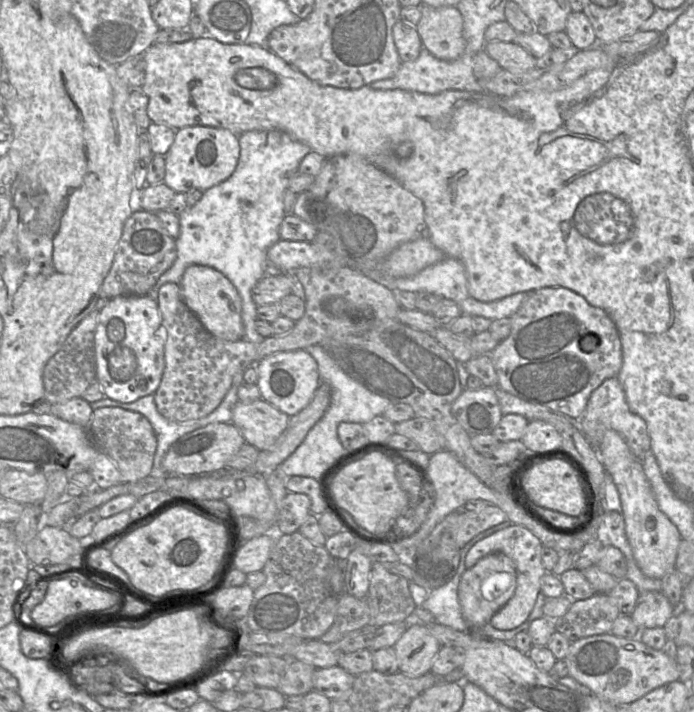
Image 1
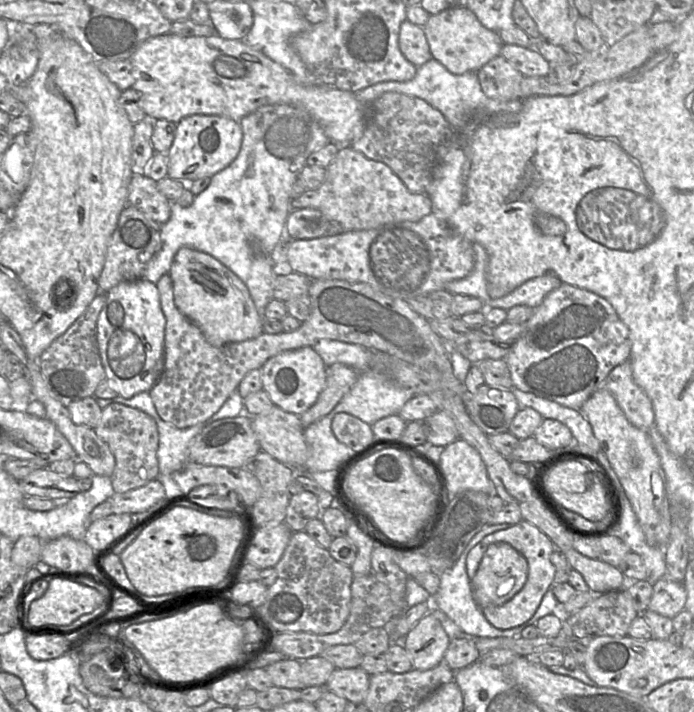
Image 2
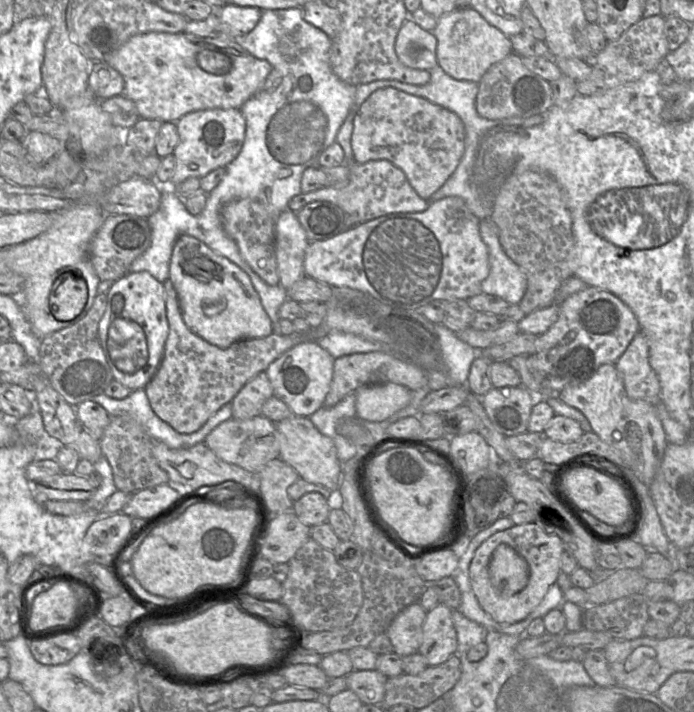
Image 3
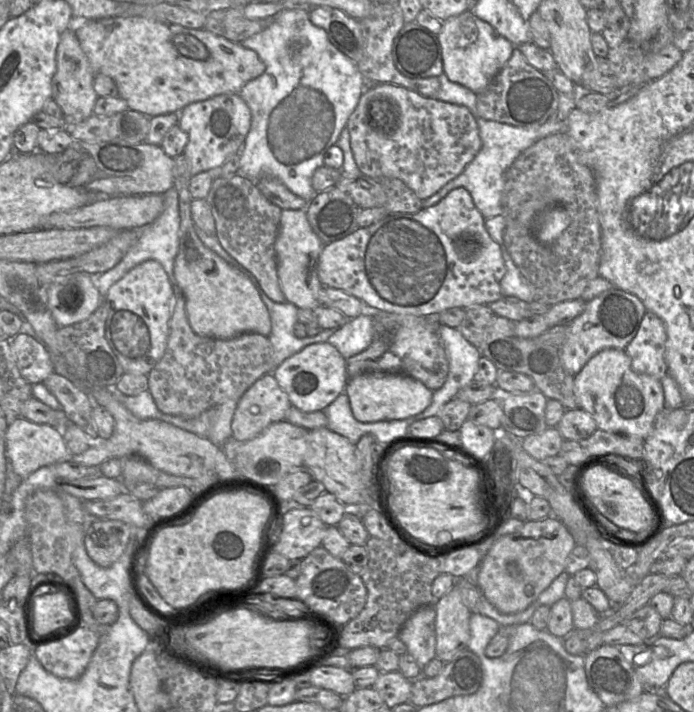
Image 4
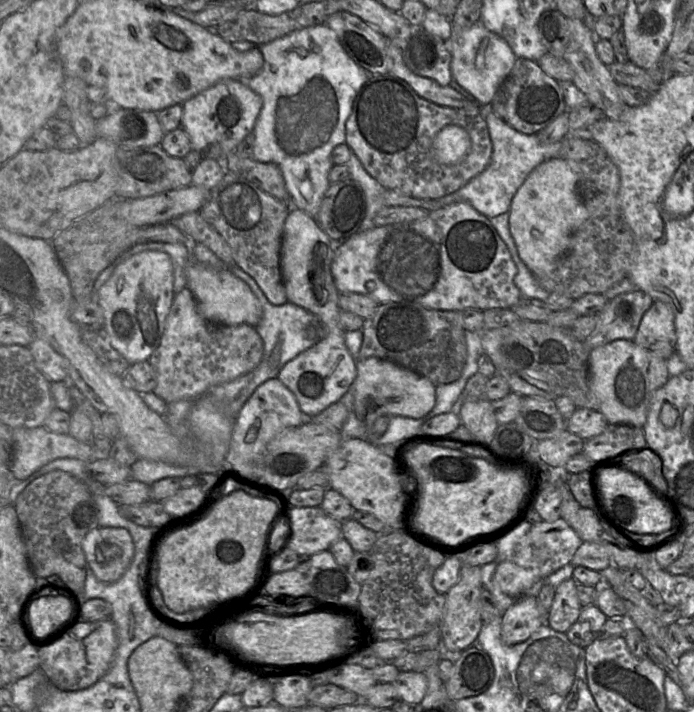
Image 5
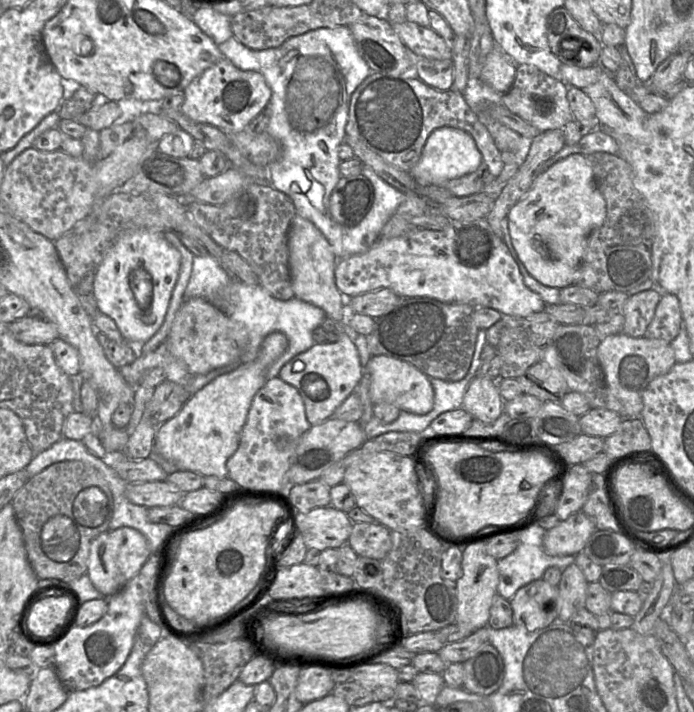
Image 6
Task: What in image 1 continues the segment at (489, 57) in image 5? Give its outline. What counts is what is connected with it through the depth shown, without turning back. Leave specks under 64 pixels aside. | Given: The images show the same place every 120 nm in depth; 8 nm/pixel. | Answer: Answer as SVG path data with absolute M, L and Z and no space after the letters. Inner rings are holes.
M421 4L422 17L416 29L423 47L441 60L455 60L466 51L463 17L456 6Z

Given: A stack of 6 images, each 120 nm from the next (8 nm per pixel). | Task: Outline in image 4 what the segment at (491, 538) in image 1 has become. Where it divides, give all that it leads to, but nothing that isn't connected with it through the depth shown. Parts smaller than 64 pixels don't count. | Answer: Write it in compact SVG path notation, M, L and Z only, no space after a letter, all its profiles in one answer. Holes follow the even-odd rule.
M557 517L528 520L520 530L501 536L490 547L480 563L478 587L499 612L504 614L521 612L564 571L566 560L575 546L575 538ZM509 562L516 562L520 567L518 576L512 576L508 572Z

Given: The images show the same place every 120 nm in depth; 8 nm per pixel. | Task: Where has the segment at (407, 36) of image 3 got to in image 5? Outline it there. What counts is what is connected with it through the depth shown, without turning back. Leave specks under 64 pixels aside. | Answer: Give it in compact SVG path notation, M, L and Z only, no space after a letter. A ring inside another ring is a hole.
M415 27L402 49L405 65L416 75L434 79L441 86L448 86L453 78L451 74L452 56L447 41L428 33L422 27Z

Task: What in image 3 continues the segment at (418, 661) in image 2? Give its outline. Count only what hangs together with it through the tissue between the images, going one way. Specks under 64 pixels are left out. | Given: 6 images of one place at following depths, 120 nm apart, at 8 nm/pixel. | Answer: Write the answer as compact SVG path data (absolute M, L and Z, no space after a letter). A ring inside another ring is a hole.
M442 603L427 612L418 652L425 656L429 666L440 665L457 652L457 633L452 613L453 610Z

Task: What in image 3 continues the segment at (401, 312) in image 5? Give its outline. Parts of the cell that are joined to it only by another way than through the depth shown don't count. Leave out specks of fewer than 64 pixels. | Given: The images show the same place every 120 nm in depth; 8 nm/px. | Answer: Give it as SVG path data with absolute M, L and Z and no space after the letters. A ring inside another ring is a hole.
M383 351L355 353L336 358L333 366L332 383L322 407L336 405L346 395L361 386L383 383L403 385L411 391L414 391L426 386L426 372L408 361Z

